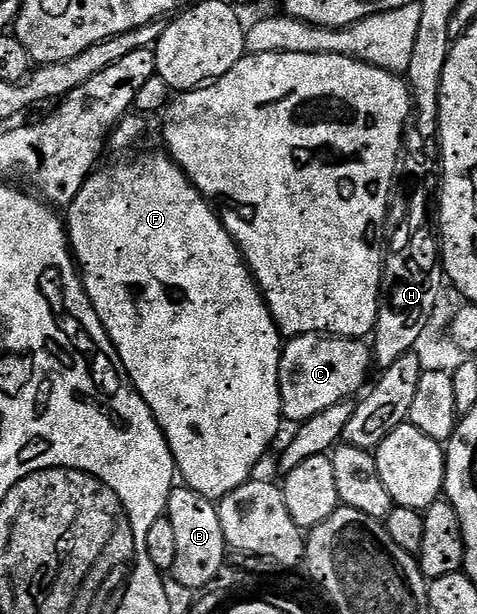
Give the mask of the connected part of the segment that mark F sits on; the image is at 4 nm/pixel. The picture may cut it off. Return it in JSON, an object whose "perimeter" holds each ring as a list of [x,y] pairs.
{"perimeter":[[[167,152],[144,153],[133,161],[124,161],[121,165],[112,165],[109,169],[100,167],[86,179],[82,191],[66,209],[66,228],[70,248],[82,270],[84,290],[88,292],[94,311],[98,311],[98,319],[102,319],[102,327],[106,327],[106,335],[114,343],[118,355],[122,359],[122,367],[126,367],[128,378],[142,395],[146,407],[154,415],[158,427],[164,433],[166,443],[172,452],[179,480],[189,489],[198,491],[198,495],[206,495],[214,502],[230,495],[247,481],[253,480],[256,464],[268,453],[272,440],[280,433],[282,422],[282,399],[280,398],[280,354],[282,352],[282,334],[276,326],[272,312],[252,277],[252,273],[244,263],[236,240],[228,234],[221,214],[216,213],[207,197],[194,188],[192,180],[176,166]]]}

